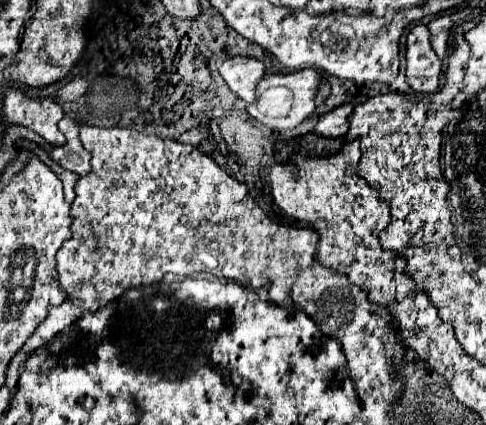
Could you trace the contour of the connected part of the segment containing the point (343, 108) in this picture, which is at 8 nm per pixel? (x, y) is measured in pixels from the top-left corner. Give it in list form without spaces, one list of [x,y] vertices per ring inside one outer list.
[[[347,102],[341,104],[339,108],[323,114],[319,118],[319,124],[315,126],[315,134],[327,136],[327,138],[337,138],[337,136],[345,136],[349,130],[349,116],[353,114],[355,104]]]

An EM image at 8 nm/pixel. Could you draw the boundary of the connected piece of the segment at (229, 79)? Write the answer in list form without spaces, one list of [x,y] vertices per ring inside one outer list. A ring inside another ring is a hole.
[[[233,56],[219,66],[219,74],[241,100],[251,104],[255,102],[255,86],[267,72],[263,60],[249,56]]]

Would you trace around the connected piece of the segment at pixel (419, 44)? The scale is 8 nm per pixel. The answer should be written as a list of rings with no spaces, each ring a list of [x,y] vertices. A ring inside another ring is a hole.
[[[425,24],[411,28],[407,36],[407,82],[417,92],[435,92],[439,88],[441,60],[431,48],[431,32]]]

